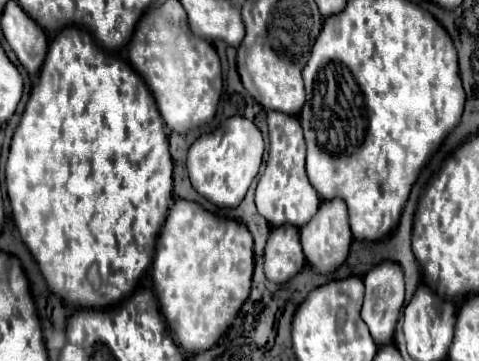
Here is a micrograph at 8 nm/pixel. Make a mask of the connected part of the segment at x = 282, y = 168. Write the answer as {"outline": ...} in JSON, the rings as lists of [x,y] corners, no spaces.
{"outline":[[[267,111],[269,123],[269,159],[265,171],[261,173],[255,189],[257,211],[269,221],[271,227],[277,225],[295,225],[303,227],[319,209],[319,193],[311,187],[305,173],[305,139],[299,119],[295,115],[283,115],[281,111]]]}

